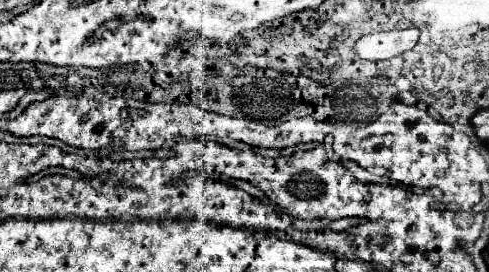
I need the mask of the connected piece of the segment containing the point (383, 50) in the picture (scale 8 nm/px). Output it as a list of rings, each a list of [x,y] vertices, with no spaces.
[[[403,29],[403,31],[387,31],[387,33],[371,33],[361,37],[353,51],[361,59],[381,61],[403,55],[405,51],[413,49],[419,39],[417,29]]]

